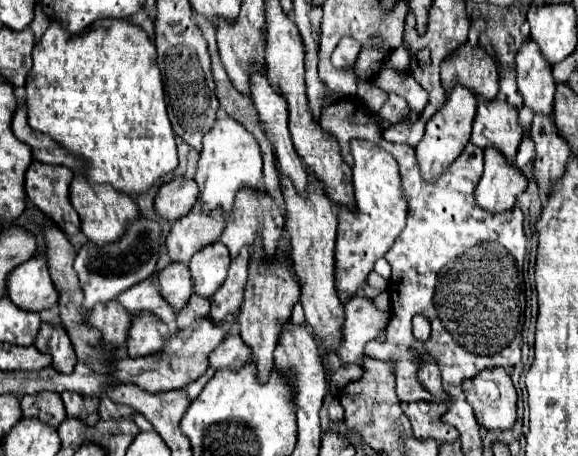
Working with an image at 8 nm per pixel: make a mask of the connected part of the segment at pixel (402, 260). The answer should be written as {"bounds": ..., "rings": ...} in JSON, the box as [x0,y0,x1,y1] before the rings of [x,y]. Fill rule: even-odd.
{"bounds":[321,96,527,402],"rings":[[[345,96],[339,102],[329,104],[323,110],[321,126],[325,134],[329,134],[335,142],[339,142],[343,160],[351,160],[349,154],[349,140],[351,138],[365,138],[373,144],[381,146],[399,164],[403,190],[409,196],[409,214],[407,214],[407,226],[397,236],[391,250],[385,254],[387,262],[393,268],[393,276],[389,280],[389,296],[391,296],[391,320],[387,326],[387,340],[385,344],[379,344],[377,340],[369,342],[365,348],[367,356],[391,362],[395,368],[397,378],[397,396],[401,402],[419,402],[419,400],[433,401],[433,397],[415,378],[417,366],[413,362],[413,354],[429,354],[439,362],[443,388],[453,398],[465,398],[463,394],[463,380],[477,376],[481,370],[493,370],[493,368],[505,368],[511,370],[517,362],[521,362],[521,294],[523,294],[523,260],[527,254],[527,236],[523,228],[523,212],[515,206],[511,212],[505,214],[487,214],[477,208],[473,200],[473,190],[483,174],[483,150],[467,144],[461,156],[451,164],[451,168],[445,170],[445,174],[435,184],[425,184],[421,180],[421,172],[415,160],[415,148],[409,144],[391,144],[383,140],[383,130],[375,122],[375,118],[369,114],[369,110],[363,108],[363,102],[357,96]],[[415,314],[423,314],[431,322],[431,336],[425,342],[419,342],[411,332],[411,318]]]}

